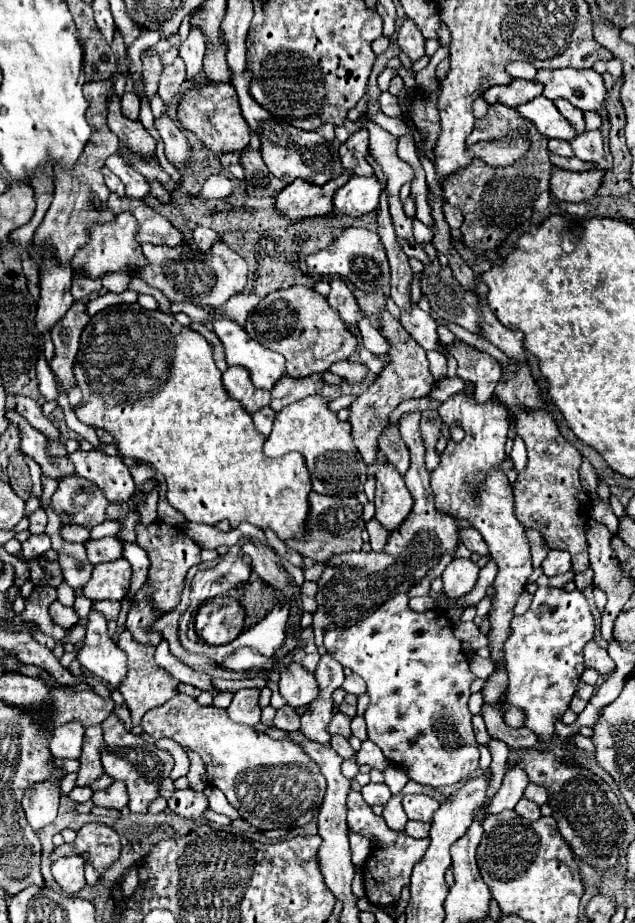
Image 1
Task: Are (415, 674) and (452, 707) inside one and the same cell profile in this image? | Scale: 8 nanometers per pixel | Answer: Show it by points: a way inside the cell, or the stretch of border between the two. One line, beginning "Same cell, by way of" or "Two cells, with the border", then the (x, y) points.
Same cell, by way of (426, 679)

